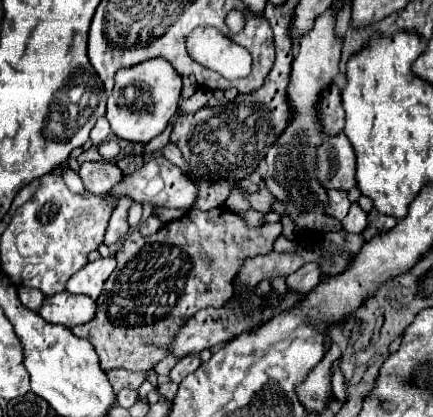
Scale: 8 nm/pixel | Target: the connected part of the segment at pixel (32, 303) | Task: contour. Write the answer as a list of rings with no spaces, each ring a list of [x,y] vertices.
[[[19,286],[17,292],[19,292],[19,300],[23,302],[23,306],[27,306],[31,310],[39,310],[41,304],[43,304],[43,300],[45,300],[45,294],[41,290],[35,290],[35,288]]]

